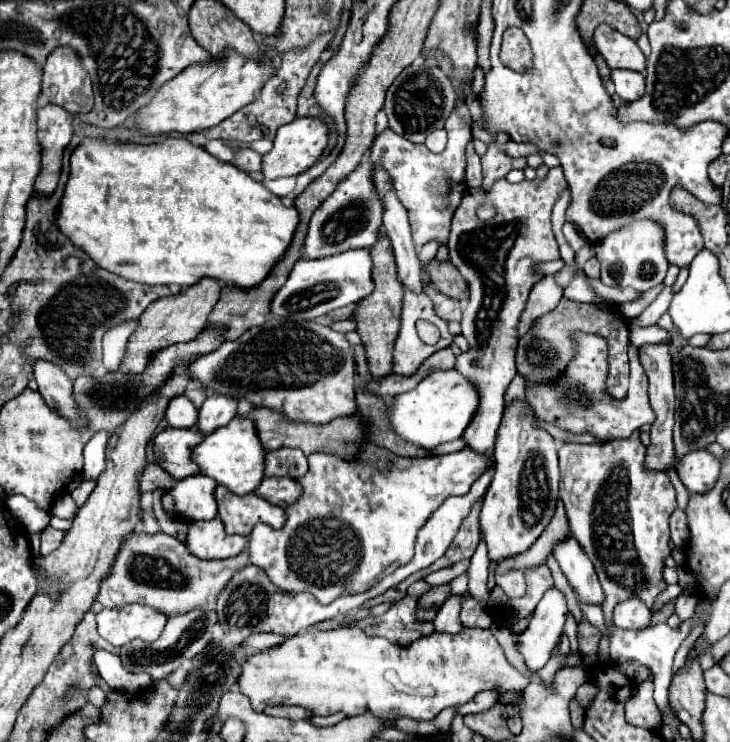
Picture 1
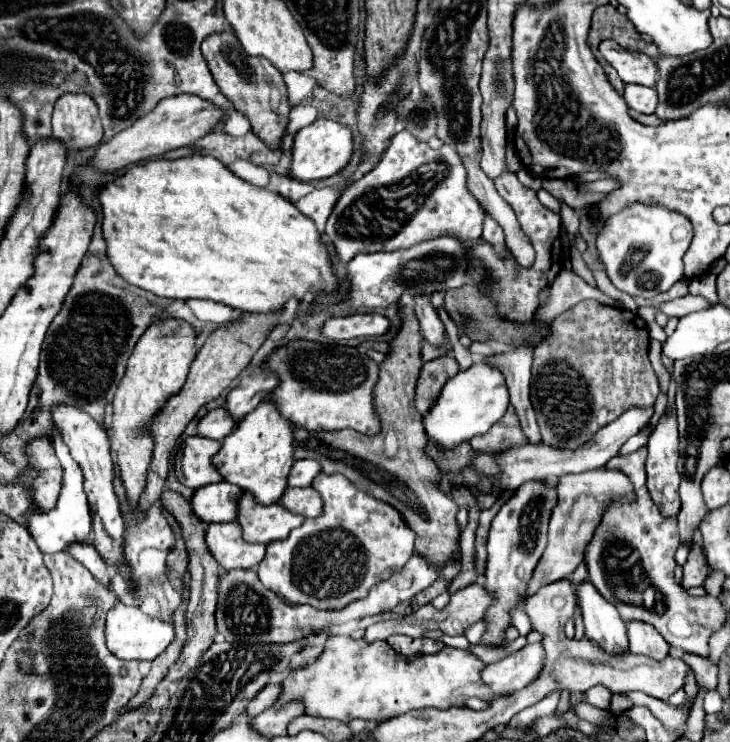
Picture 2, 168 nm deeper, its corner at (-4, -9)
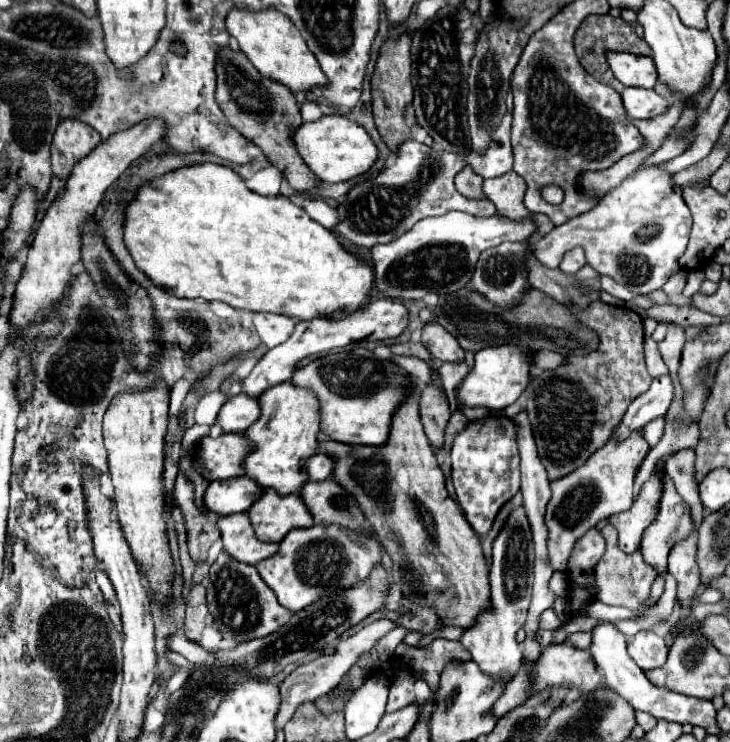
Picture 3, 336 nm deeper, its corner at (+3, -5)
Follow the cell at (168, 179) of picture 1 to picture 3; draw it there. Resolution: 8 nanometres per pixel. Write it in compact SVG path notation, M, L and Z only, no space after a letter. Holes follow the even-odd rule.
M215 163L183 167L183 169L165 173L163 177L157 177L153 183L149 183L149 187L141 187L141 191L137 191L137 199L133 199L133 203L129 203L129 211L125 215L125 245L129 247L129 253L133 255L137 267L141 271L147 271L147 275L155 281L155 285L165 287L167 291L171 291L177 297L187 297L187 299L201 297L205 301L221 301L221 303L227 303L231 307L245 309L245 311L281 313L281 315L289 315L289 317L299 319L299 321L309 321L315 317L331 317L335 313L349 313L351 315L351 313L359 311L369 301L369 293L371 293L373 279L375 279L371 265L365 259L361 259L359 255L347 251L339 243L335 233L331 229L325 229L317 221L313 221L305 213L303 207L291 203L291 199L287 199L287 197L257 195L245 185L245 181L233 169L221 167Z

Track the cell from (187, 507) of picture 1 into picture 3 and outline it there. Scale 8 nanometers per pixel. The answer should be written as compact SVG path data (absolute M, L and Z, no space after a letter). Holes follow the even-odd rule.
M249 477L211 481L205 493L205 507L221 517L239 511L245 513L261 495L263 495L261 485Z

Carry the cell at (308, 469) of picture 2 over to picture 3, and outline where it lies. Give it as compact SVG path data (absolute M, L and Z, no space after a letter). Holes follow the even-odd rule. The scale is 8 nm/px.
M325 453L313 455L313 459L307 459L307 471L311 481L323 481L333 475L333 459Z

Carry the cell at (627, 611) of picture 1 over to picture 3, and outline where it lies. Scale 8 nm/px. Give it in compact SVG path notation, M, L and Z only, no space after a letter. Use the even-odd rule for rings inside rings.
M639 631L627 649L629 649L629 655L633 657L633 661L643 671L661 667L667 661L667 653L669 653L665 639L655 635L653 631Z

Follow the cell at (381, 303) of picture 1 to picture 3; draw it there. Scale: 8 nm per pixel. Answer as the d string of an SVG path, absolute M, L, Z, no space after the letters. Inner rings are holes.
M419 389L409 393L409 399L393 415L391 437L385 447L365 445L343 445L337 441L321 441L319 451L333 455L335 473L333 477L349 489L361 503L369 527L373 527L381 547L391 559L391 583L413 603L421 607L433 607L443 625L469 629L477 623L481 611L491 607L489 587L489 565L485 561L477 533L469 527L461 507L445 489L445 475L437 463L435 451L427 441L419 419Z

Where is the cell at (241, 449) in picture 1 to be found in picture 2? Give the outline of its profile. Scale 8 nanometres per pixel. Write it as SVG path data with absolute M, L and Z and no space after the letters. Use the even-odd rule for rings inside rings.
M270 401L260 403L256 411L242 417L234 431L222 439L220 451L212 457L212 465L218 469L224 481L238 485L242 491L254 495L256 503L272 505L278 503L284 489L288 487L286 477L294 463L292 459L292 431L294 425L284 419L276 405Z

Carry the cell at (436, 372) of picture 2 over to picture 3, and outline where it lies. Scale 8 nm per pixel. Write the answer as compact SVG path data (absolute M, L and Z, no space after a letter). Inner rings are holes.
M433 371L433 375L435 375L435 385L429 385L421 393L419 407L421 407L421 421L425 427L425 435L429 437L429 443L435 449L441 449L443 441L445 441L445 427L451 417L451 411L449 411L445 391L441 389L441 381L435 371Z

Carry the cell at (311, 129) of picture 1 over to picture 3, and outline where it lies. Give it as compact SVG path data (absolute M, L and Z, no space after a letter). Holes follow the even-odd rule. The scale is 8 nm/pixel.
M325 115L313 123L303 123L295 133L295 143L303 161L325 183L351 181L367 173L379 157L379 151L365 127L343 115Z

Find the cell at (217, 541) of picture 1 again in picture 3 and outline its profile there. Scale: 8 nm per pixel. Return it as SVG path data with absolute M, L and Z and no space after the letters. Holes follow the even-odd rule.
M233 513L219 519L223 547L237 561L255 565L277 553L279 543L263 543L255 537L253 525L247 513Z

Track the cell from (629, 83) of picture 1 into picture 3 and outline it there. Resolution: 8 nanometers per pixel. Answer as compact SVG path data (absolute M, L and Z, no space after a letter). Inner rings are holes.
M629 87L623 91L623 105L631 119L651 119L663 115L669 109L669 103L663 95L655 93L653 89L645 91L639 87Z

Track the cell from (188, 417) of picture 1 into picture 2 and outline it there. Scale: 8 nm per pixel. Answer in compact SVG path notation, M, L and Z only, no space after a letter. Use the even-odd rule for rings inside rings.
M218 407L218 409L212 409L204 417L198 419L196 431L200 437L220 441L224 435L228 435L228 431L232 431L234 425L236 425L236 421L228 419L228 413L224 411L224 407Z

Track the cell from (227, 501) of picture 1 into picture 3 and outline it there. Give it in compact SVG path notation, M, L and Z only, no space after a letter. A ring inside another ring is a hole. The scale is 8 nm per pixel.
M265 489L247 513L261 541L279 543L289 531L315 525L301 495L279 495L273 489Z

